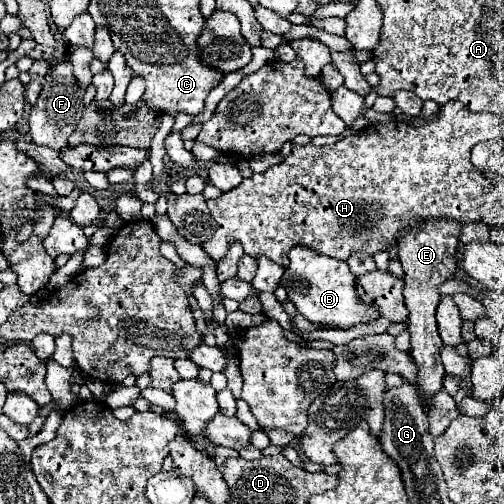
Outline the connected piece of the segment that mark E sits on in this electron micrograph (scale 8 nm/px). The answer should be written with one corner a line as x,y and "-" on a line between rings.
442,219
442,221
430,221
420,227
414,227
408,231
408,235
402,235
398,243
398,257
404,267
404,301
410,311
408,315
408,331
410,331
410,357
418,367
416,375
416,393
418,399
428,411
426,403
430,401
432,395
436,395
442,389
444,381
444,365
440,361
440,351
442,351
442,339
438,333
436,325
436,309
440,303
438,295
438,285
452,279
456,269
458,269
458,249
460,249
460,231
462,225
452,221
452,219

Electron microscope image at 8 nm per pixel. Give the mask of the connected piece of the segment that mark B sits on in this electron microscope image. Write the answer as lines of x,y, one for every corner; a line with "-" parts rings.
294,247
290,251
290,265
286,267
280,285
286,289
288,299
296,305
298,313
324,329
350,329
354,325
380,319
378,307
374,303
366,305
358,297
356,277
350,273
346,261
316,255
306,247

